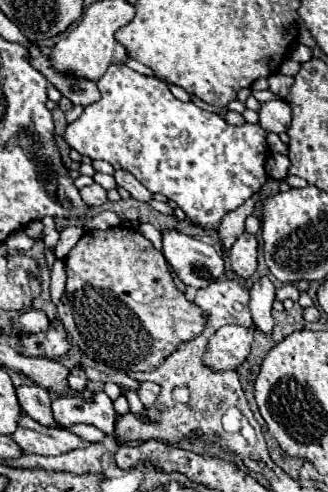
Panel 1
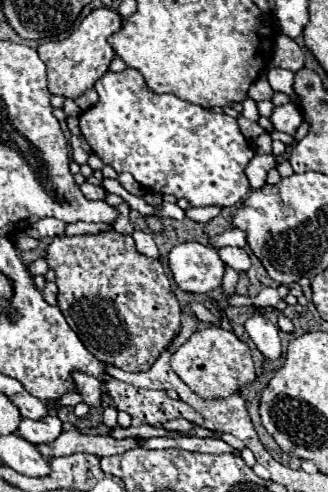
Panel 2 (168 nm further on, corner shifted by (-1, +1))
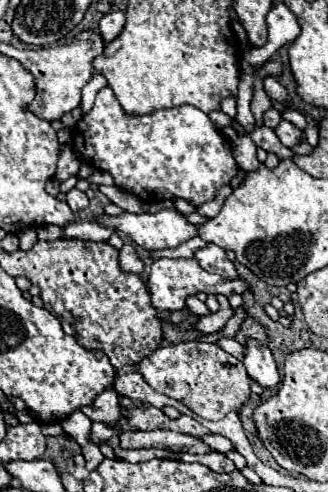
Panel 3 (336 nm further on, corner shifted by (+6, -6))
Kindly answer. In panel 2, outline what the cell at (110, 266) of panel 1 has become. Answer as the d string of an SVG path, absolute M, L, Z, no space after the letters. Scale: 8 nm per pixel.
M116 230L92 236L56 236L46 248L46 260L48 268L56 272L58 308L70 328L98 360L126 372L140 372L148 370L172 342L180 328L180 306L170 290L170 280L166 278L162 264L142 256L134 246L132 236L118 234Z

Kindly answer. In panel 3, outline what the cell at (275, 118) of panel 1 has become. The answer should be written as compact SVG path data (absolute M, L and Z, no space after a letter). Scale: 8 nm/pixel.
M281 119L281 123L275 127L275 133L277 133L277 137L281 139L281 143L283 143L285 147L293 147L295 143L305 141L303 131L299 131L293 123L289 123L289 121L285 121L285 119Z

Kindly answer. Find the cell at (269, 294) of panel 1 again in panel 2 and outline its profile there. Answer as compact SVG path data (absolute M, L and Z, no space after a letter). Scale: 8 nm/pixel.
M254 314L244 324L250 340L268 360L278 360L282 354L282 344L278 338L278 326L274 326L266 316Z

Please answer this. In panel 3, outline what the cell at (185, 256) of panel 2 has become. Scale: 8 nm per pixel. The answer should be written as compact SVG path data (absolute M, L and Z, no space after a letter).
M157 259L151 265L151 273L149 273L149 293L151 293L151 303L157 309L169 309L169 311L177 311L185 307L187 297L197 295L197 293L215 293L215 295L231 295L231 293L243 293L247 289L247 283L241 279L225 279L217 273L209 273L205 269L201 269L201 265L197 263L197 259Z

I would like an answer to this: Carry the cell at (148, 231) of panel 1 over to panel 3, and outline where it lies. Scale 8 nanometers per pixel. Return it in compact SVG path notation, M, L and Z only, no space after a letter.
M123 245L119 259L121 259L121 269L123 271L131 271L131 273L139 273L141 275L143 269L145 269L145 265L139 259L139 255L137 255L137 251L135 251L133 245Z

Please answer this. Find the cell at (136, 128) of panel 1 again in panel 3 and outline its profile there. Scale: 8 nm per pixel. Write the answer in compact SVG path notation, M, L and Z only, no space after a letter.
M111 87L97 93L93 109L73 129L73 149L99 171L113 175L115 185L145 203L185 199L199 207L217 197L217 189L229 185L239 173L231 143L211 123L207 113L183 105L157 109L149 115L127 115Z

